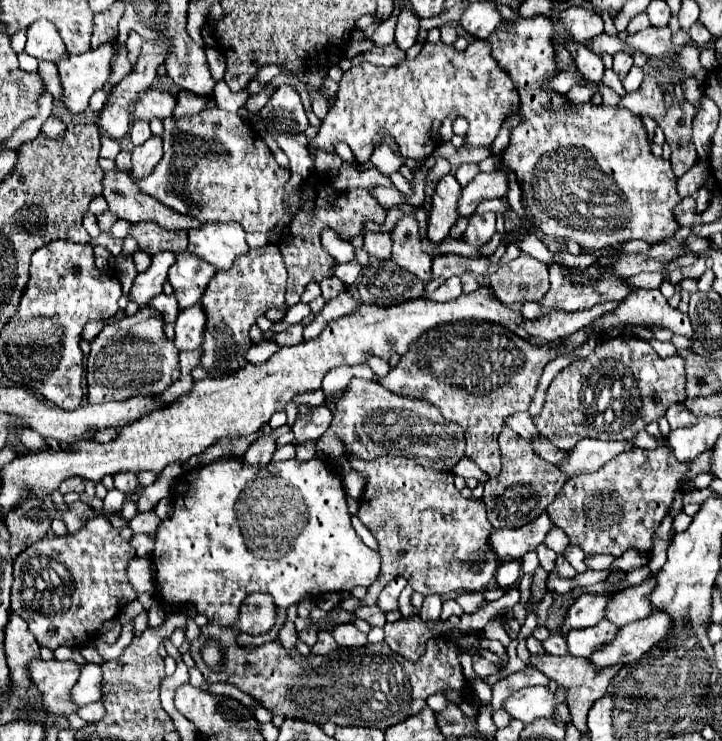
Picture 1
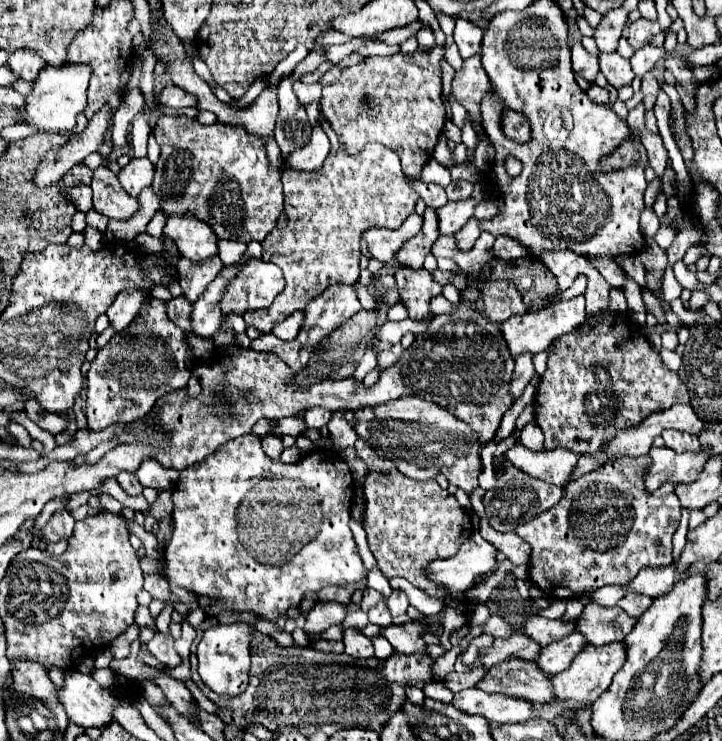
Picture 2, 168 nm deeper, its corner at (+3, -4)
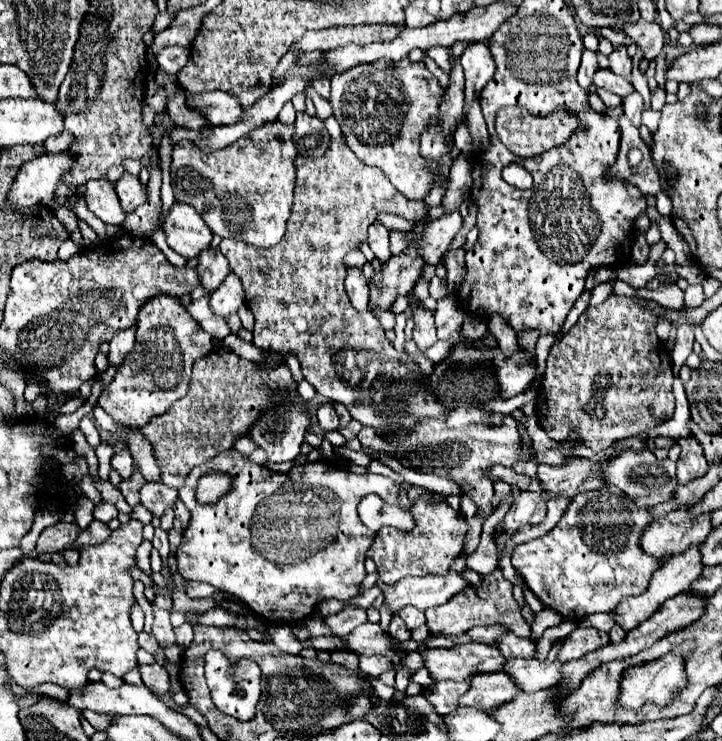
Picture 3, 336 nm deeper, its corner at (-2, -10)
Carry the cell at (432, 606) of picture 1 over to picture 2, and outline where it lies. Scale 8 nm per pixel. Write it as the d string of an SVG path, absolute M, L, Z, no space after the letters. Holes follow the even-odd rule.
M410 622L410 624L402 624L400 628L392 628L390 624L386 628L380 628L380 636L384 636L392 644L394 652L414 654L414 652L424 652L426 644L420 636L426 630L428 626L424 626L424 622Z

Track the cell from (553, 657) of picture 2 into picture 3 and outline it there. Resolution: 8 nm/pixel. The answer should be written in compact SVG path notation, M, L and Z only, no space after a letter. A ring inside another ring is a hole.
M513 658L507 664L507 672L523 692L537 692L555 686L557 680L561 680L561 668L563 664L559 660L541 662L537 658Z

